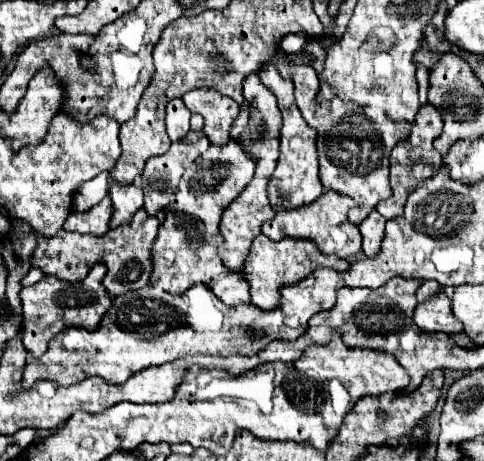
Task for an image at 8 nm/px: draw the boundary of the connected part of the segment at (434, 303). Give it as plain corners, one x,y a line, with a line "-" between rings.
441,289
441,293
435,293
421,305
417,305
415,323
419,323
423,331
443,331
443,333
463,331
461,323
455,321
455,315
451,313
451,299
445,293
445,289

